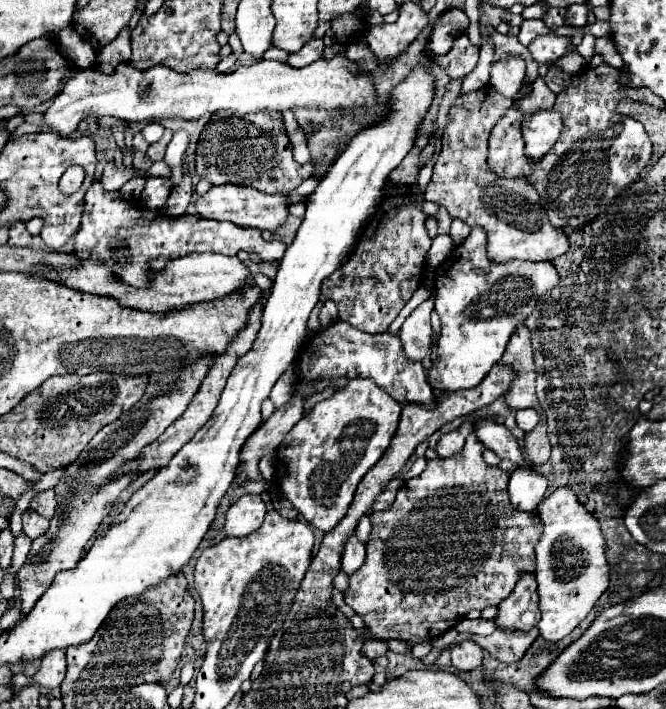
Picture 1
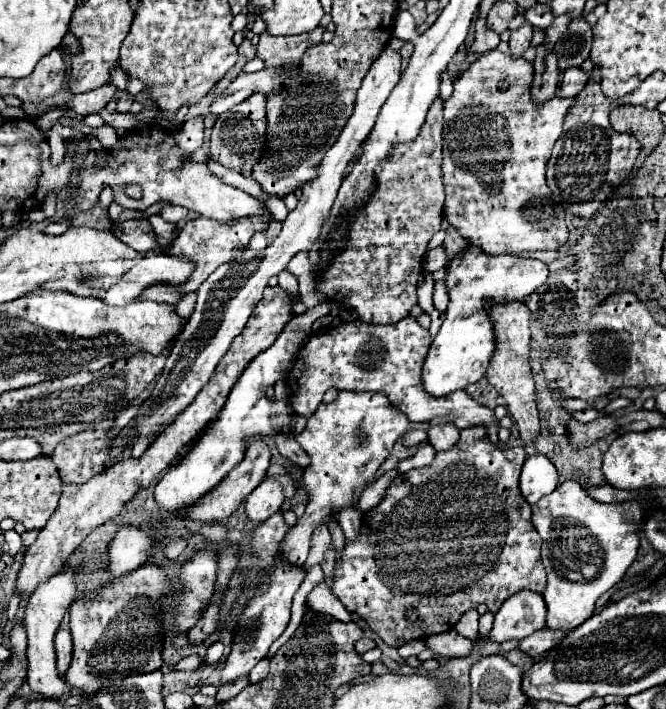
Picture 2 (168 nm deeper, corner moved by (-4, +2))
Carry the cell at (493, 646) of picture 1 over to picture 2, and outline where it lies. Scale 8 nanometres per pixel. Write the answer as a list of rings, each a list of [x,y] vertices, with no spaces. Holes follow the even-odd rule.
[[[539,629],[537,633],[525,637],[519,641],[519,649],[531,657],[539,657],[545,651],[553,649],[561,639],[565,637],[565,633],[557,633],[551,629]]]

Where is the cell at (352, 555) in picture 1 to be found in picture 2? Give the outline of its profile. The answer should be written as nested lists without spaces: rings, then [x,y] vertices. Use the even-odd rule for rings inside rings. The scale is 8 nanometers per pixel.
[[[355,509],[341,511],[339,525],[341,525],[347,541],[355,541],[359,537],[359,531],[361,531],[361,515],[359,515],[359,511],[355,511]]]

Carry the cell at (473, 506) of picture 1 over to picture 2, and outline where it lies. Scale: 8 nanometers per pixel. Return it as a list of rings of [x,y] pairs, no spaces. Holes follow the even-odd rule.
[[[463,429],[461,431],[461,439],[457,441],[457,445],[453,445],[451,449],[447,451],[441,451],[435,455],[433,463],[423,467],[423,469],[411,469],[403,475],[399,475],[391,487],[387,489],[387,495],[385,499],[373,507],[371,511],[367,511],[363,515],[363,527],[361,527],[361,535],[357,541],[347,541],[345,545],[345,551],[343,551],[343,559],[341,563],[337,563],[335,567],[335,577],[333,577],[333,595],[341,599],[341,603],[345,605],[347,611],[351,613],[359,613],[369,625],[371,629],[389,645],[389,647],[401,647],[403,643],[407,641],[413,641],[413,639],[425,639],[429,635],[435,635],[435,633],[445,633],[449,629],[455,627],[455,623],[459,621],[459,617],[463,613],[467,613],[469,609],[475,609],[477,605],[485,603],[489,607],[491,613],[495,613],[501,603],[511,597],[513,593],[521,591],[521,589],[533,589],[537,593],[541,593],[545,589],[545,583],[547,583],[547,577],[545,577],[545,569],[541,565],[541,555],[539,555],[539,549],[541,549],[541,537],[537,533],[537,529],[533,529],[533,523],[531,523],[531,507],[527,505],[527,501],[521,497],[519,493],[519,471],[523,467],[523,461],[525,461],[525,451],[521,447],[513,447],[513,449],[507,449],[507,451],[501,451],[499,447],[495,447],[489,439],[487,439],[487,431],[485,429]],[[421,563],[427,563],[427,565],[421,565]],[[431,563],[431,565],[429,565]],[[431,583],[439,585],[439,589],[435,587],[433,593],[431,593]],[[401,593],[409,593],[409,609],[417,611],[417,619],[415,621],[409,621],[405,617],[405,605],[401,605],[401,601],[405,601],[405,597],[401,597]]]

